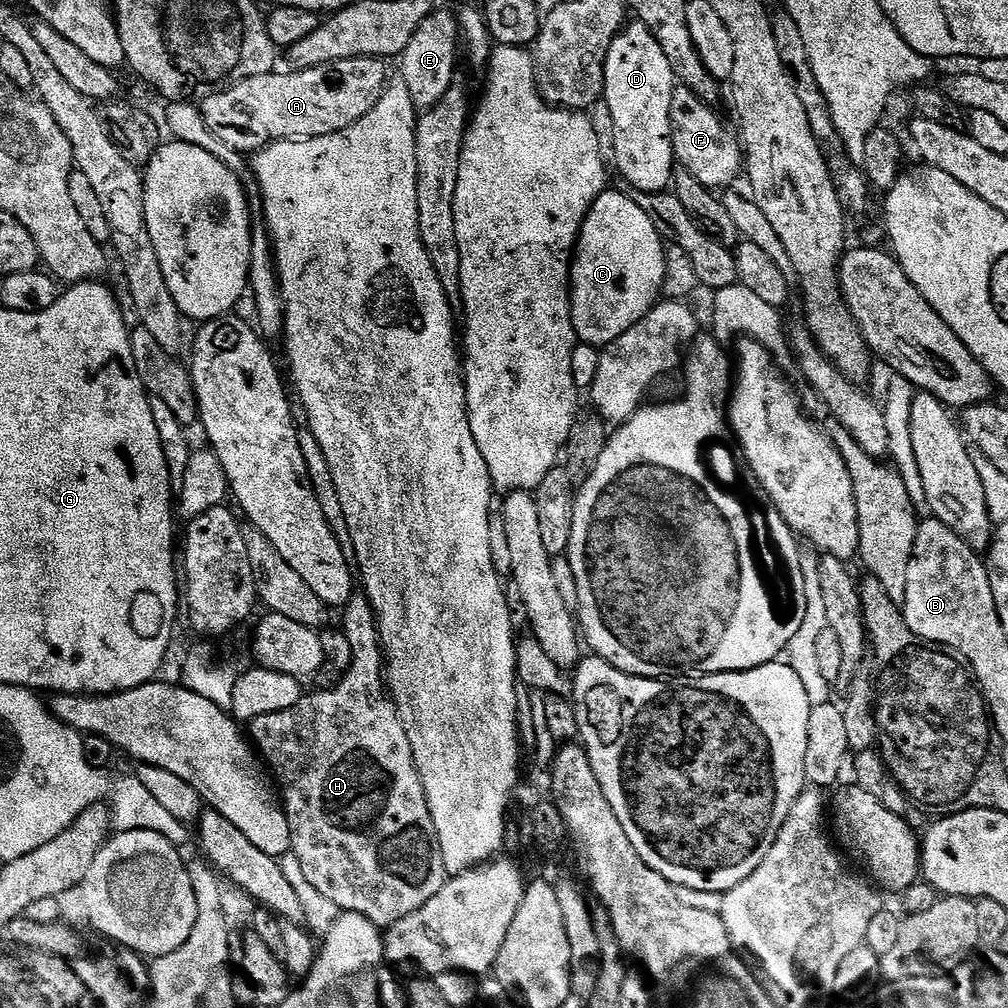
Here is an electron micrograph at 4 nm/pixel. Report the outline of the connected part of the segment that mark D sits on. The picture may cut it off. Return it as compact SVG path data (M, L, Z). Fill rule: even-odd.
M627 23L611 43L604 63L603 99L609 106L614 160L633 191L665 191L673 181L676 166L670 122L670 99L676 79L670 60L644 23Z

